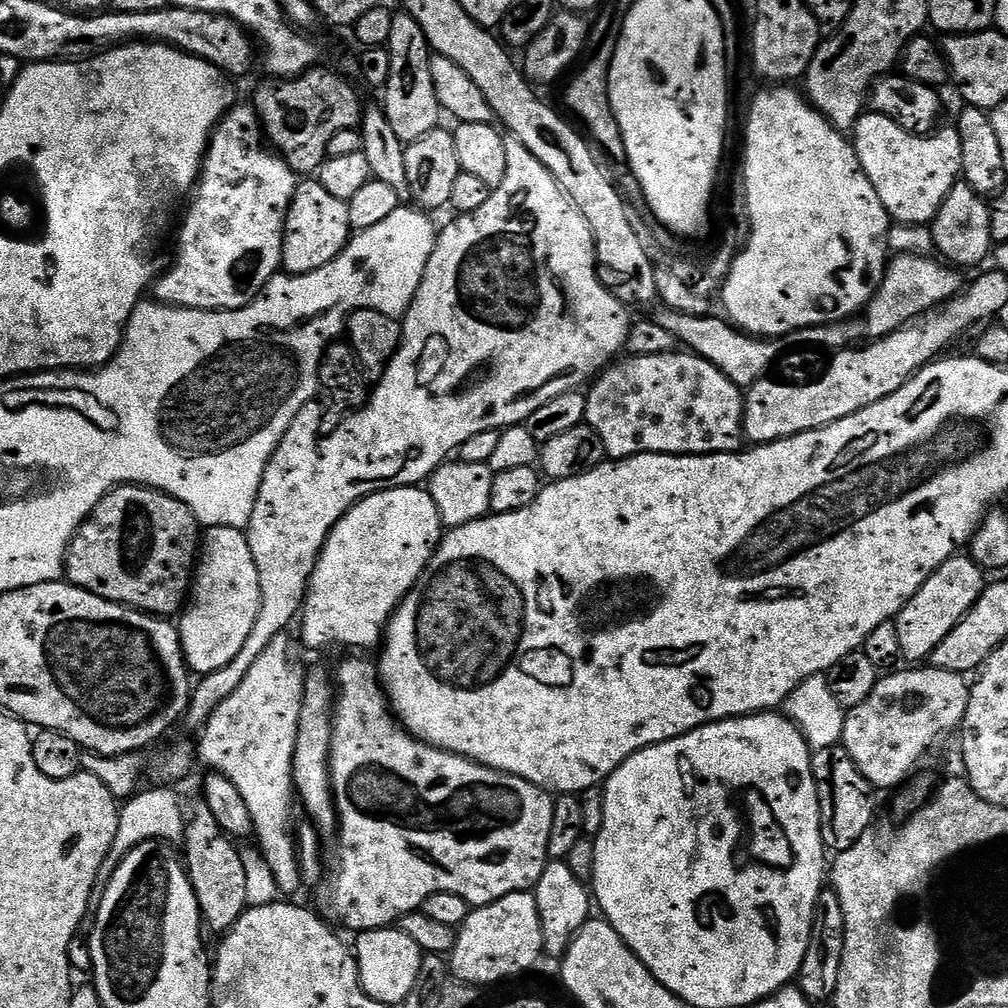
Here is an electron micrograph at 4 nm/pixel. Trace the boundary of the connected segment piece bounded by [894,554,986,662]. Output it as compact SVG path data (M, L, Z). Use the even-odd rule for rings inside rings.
M957 554L942 562L930 578L926 578L919 590L906 602L906 606L896 615L900 655L908 662L924 662L931 657L932 651L962 622L962 618L972 609L974 602L983 594L986 587L985 569L981 568L971 555ZM964 555L964 556L963 556Z

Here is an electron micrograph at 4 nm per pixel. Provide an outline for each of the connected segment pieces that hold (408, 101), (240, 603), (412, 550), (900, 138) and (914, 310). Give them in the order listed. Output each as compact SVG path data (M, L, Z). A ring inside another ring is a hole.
M403 10L397 11L392 17L386 47L392 54L392 65L388 87L382 92L382 107L390 126L394 126L394 134L398 134L402 141L411 142L422 138L422 134L434 130L441 123L442 109L434 90L434 78L430 74L433 53L429 49L422 26L409 12Z
M221 524L209 527L202 536L190 599L178 620L184 660L189 669L200 676L222 670L242 650L242 642L250 638L259 609L258 566L254 566L247 535L241 529Z
M424 486L387 488L384 492L375 492L373 496L359 500L332 527L312 576L308 579L308 592L304 595L304 606L298 617L298 628L300 624L300 636L305 646L328 648L331 644L345 644L352 648L348 650L375 649L383 641L388 621L395 614L396 607L427 573L428 564L432 561L445 528L440 520L438 506L429 489Z
M871 110L865 111L854 129L854 143L856 145L856 153L858 154L858 162L862 162L862 170L866 174L866 178L870 178L870 186L874 186L874 190L878 190L878 198L882 198L882 206L888 211L889 217L897 225L900 226L928 226L935 220L938 210L942 206L942 202L946 198L946 194L950 194L950 190L958 183L962 176L962 142L960 141L960 134L955 127L948 126L948 128L941 127L939 130L926 135L915 136L906 130L902 130L902 126L898 126L898 122L894 122L890 118L886 118L882 114L873 112Z
M896 254L887 261L884 281L862 316L864 332L868 338L881 340L891 332L897 332L904 325L921 319L933 308L939 308L961 291L961 273L955 267L932 258L928 254Z

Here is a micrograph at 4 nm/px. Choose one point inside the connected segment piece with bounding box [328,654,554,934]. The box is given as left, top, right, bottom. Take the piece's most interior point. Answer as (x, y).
(413, 820)

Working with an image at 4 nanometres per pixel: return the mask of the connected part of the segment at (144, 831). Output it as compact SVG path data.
M152 788L149 792L140 790L127 801L128 805L120 808L120 821L118 822L118 834L114 834L114 842L110 846L110 854L102 862L102 870L98 870L98 878L94 878L94 890L90 894L88 903L89 913L95 914L104 897L104 887L110 882L114 870L124 861L126 854L134 850L147 840L167 840L176 842L184 834L184 808L180 800L168 788Z

